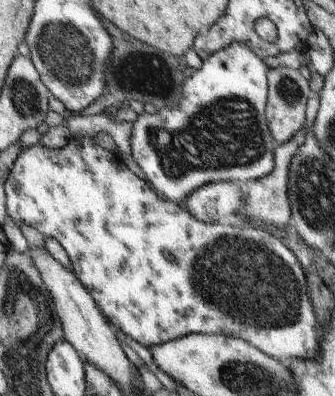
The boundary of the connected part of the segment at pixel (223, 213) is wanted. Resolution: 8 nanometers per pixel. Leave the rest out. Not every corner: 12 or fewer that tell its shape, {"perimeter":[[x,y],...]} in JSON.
{"perimeter":[[239,182],[202,186],[186,210],[206,223],[235,222]]}

